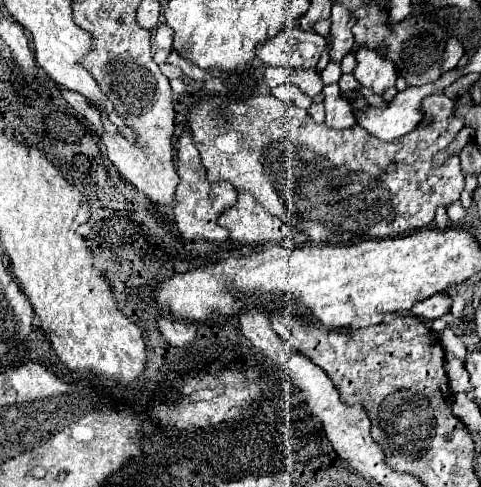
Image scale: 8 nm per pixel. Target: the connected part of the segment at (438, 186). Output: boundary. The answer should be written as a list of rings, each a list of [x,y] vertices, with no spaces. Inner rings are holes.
[[[270,94],[250,96],[248,102],[232,100],[224,108],[220,104],[220,98],[204,98],[190,110],[192,140],[202,156],[208,182],[230,182],[234,190],[250,192],[266,212],[282,218],[294,230],[306,232],[314,238],[314,244],[326,240],[340,242],[344,238],[346,246],[356,244],[358,236],[362,236],[362,224],[364,240],[408,236],[414,230],[430,226],[434,212],[440,206],[448,208],[454,204],[464,190],[458,156],[452,156],[440,168],[432,168],[434,154],[446,148],[464,126],[464,120],[454,116],[454,102],[446,96],[428,96],[422,102],[424,120],[432,120],[432,124],[420,124],[410,134],[392,142],[382,142],[360,126],[334,130],[326,124],[314,124],[306,110]]]

